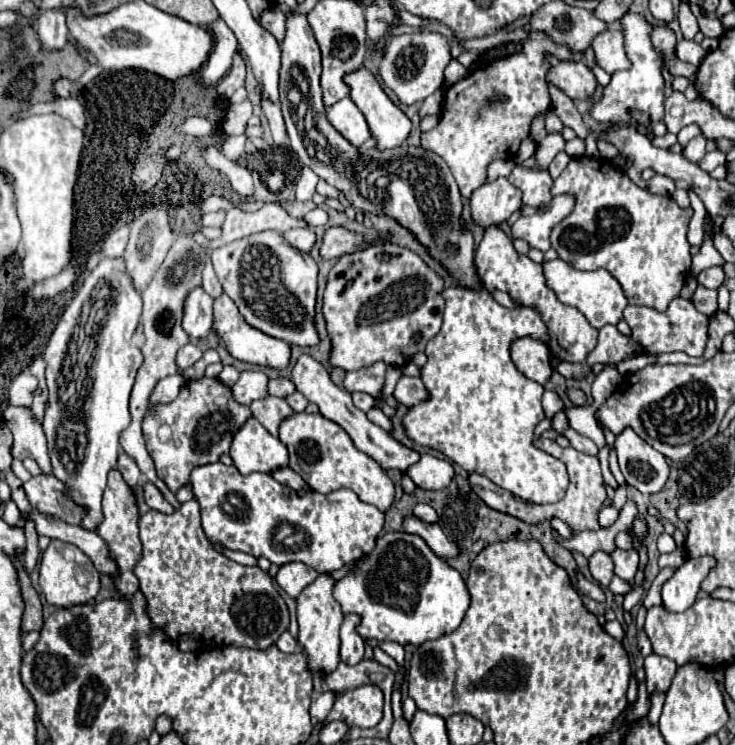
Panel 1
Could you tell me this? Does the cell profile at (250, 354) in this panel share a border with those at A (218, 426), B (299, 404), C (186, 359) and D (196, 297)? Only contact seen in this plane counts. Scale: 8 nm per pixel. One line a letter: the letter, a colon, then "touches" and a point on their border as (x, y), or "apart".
A: apart
B: apart
C: apart
D: touches (212, 318)

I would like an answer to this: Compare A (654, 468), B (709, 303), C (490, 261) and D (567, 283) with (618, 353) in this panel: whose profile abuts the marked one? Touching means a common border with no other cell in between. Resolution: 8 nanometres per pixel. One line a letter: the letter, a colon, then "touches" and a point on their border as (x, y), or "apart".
A: apart
B: apart
C: touches (595, 345)
D: touches (607, 324)

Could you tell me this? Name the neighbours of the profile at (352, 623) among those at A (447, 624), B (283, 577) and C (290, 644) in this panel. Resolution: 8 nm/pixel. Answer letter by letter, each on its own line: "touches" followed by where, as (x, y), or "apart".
A: touches (359, 623)
B: apart
C: apart

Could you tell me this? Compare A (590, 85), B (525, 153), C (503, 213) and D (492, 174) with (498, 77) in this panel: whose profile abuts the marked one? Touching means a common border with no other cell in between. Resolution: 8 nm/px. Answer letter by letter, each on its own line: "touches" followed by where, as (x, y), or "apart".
A: touches (570, 60)
B: touches (519, 146)
C: touches (475, 189)
D: touches (491, 163)

